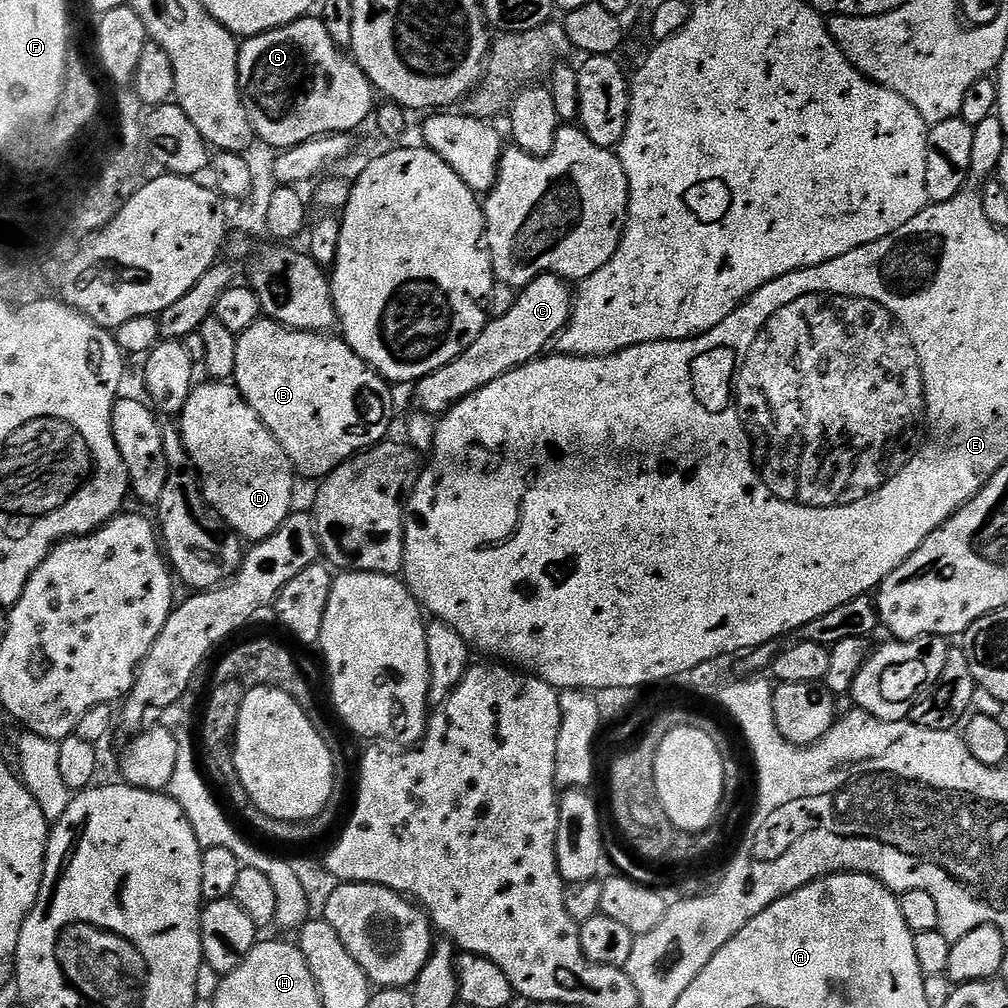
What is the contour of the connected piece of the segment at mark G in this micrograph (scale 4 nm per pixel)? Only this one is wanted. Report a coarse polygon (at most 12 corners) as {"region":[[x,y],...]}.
{"region":[[309,14],[239,45],[275,150],[355,133],[374,89]]}

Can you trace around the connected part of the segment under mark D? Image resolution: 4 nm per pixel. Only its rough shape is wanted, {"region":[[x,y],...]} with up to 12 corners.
{"region":[[197,383],[178,427],[209,508],[248,542],[298,476],[235,383]]}

